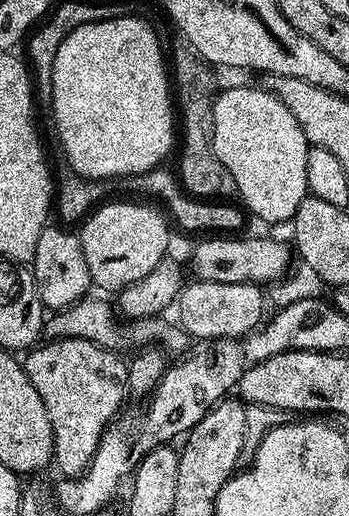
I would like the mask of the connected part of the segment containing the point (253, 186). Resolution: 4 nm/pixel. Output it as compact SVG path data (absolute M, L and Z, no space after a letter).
M232 86L229 90L221 89L217 93L212 109L212 147L218 160L226 164L226 172L234 176L236 194L241 198L239 201L243 209L251 217L253 214L264 222L286 221L285 223L294 218L302 200L309 196L306 184L306 156L309 145L290 108L286 108L286 104L282 104L282 100L278 100L271 90L259 90L256 86Z

